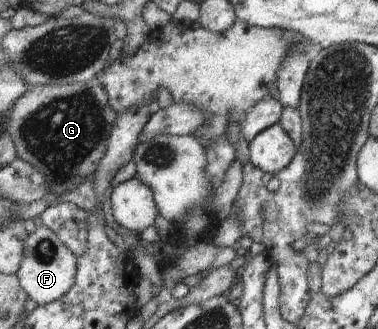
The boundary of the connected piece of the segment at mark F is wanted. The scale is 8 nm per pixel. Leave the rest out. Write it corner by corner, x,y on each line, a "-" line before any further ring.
38,223
36,231
29,234
26,242
24,242
23,255
24,258
16,276
19,278
21,288
40,307
58,301
72,288
77,273
77,258
52,230

